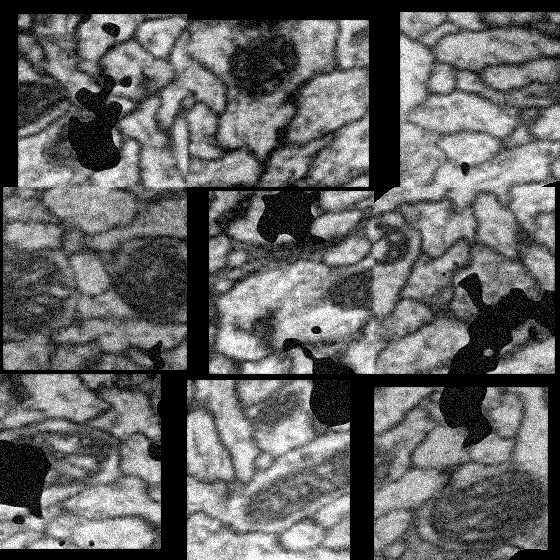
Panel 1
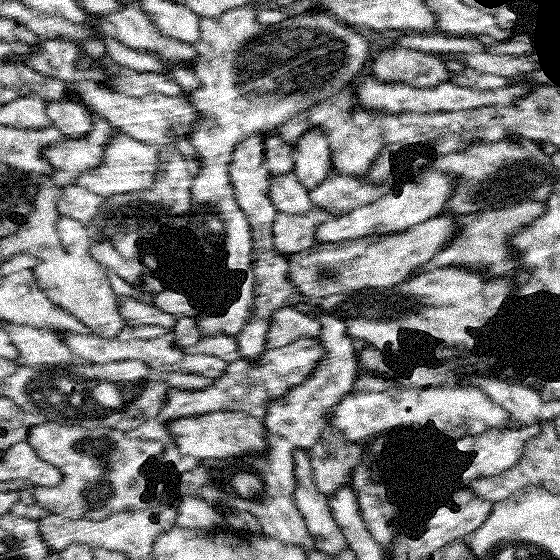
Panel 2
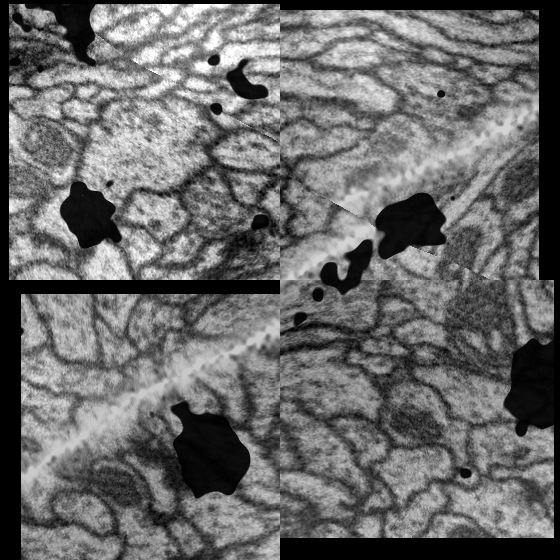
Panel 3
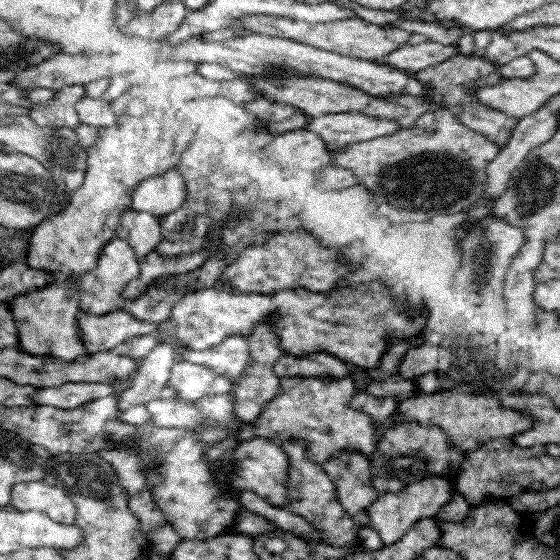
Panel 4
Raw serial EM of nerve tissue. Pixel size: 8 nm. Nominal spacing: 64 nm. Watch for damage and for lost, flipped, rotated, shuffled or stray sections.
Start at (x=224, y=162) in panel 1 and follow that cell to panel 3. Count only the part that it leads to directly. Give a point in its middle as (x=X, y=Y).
(x=475, y=399)

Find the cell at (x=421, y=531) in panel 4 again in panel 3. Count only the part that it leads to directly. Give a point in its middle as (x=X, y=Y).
(x=400, y=530)

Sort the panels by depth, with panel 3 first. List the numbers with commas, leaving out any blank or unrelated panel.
3, 4, 2, 1

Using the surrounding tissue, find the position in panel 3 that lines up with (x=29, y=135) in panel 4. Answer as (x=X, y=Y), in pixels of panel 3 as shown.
(x=14, y=131)

